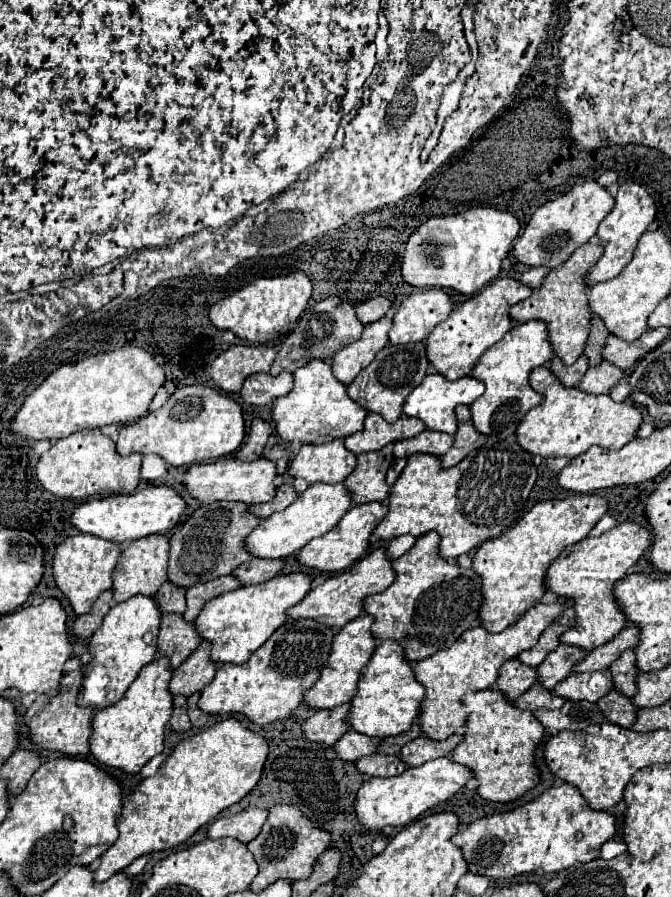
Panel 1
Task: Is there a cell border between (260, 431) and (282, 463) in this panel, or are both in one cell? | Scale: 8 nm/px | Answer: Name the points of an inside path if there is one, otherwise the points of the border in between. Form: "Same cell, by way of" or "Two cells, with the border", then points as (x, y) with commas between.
Two cells, with the border (262, 456), (268, 439), (271, 437), (271, 434), (274, 433)

